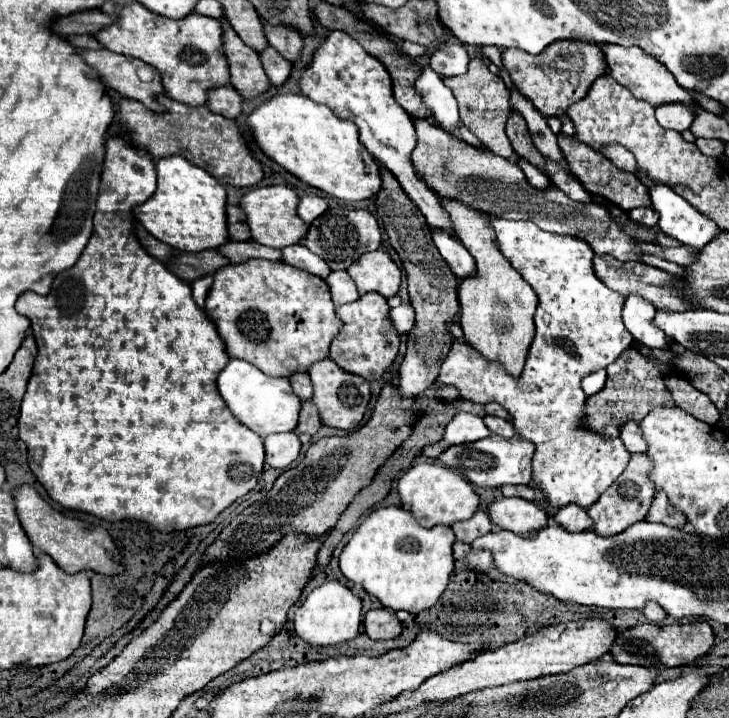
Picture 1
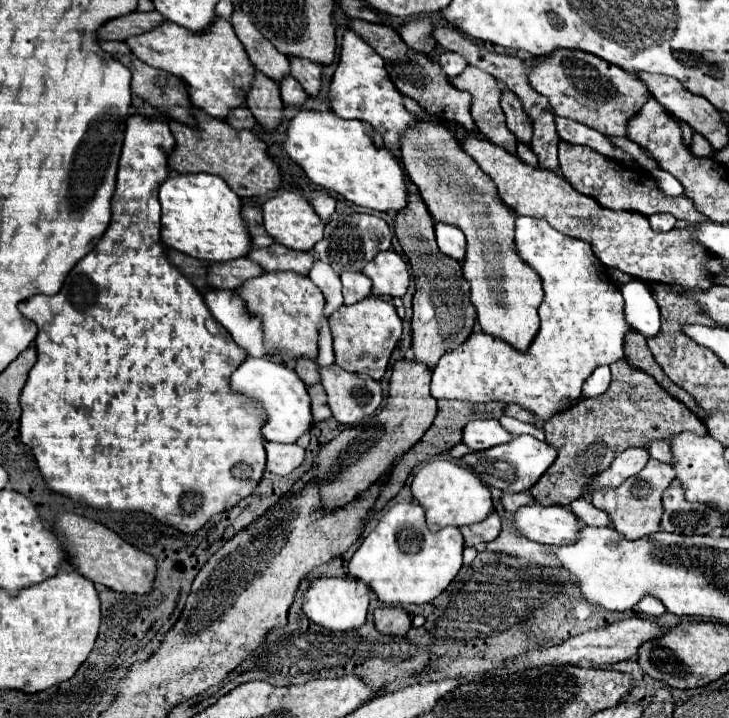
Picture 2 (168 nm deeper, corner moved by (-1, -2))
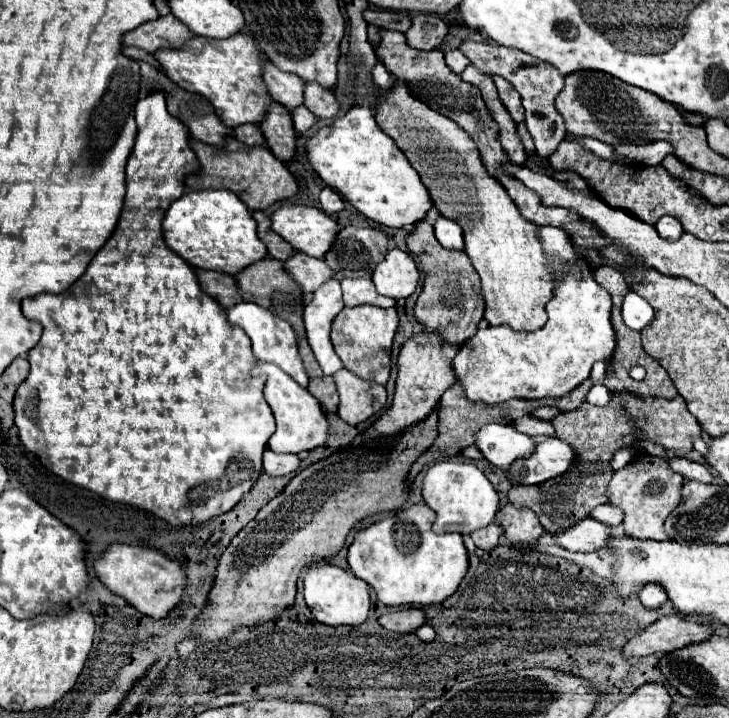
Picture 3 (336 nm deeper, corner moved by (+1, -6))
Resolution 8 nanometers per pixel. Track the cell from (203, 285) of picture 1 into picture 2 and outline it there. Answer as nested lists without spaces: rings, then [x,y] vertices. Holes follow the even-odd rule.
[[[211,289],[203,295],[211,315],[229,331],[233,341],[247,351],[249,357],[267,357],[261,335],[261,321],[245,315],[245,303],[231,297],[227,289]]]

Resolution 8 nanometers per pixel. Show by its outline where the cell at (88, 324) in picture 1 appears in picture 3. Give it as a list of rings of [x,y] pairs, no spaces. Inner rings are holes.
[[[153,91],[145,99],[137,101],[135,107],[135,119],[139,127],[135,149],[127,163],[127,195],[123,213],[119,217],[119,223],[109,237],[109,241],[101,247],[101,251],[93,257],[87,271],[63,293],[39,293],[35,297],[23,299],[23,313],[27,319],[39,321],[43,325],[43,335],[39,343],[29,351],[29,365],[31,371],[27,379],[19,385],[13,409],[15,409],[15,425],[19,429],[21,443],[35,453],[41,463],[59,475],[61,479],[75,483],[79,487],[85,487],[101,497],[107,497],[117,503],[137,505],[161,519],[165,519],[171,525],[187,525],[187,523],[205,523],[221,513],[227,513],[233,509],[241,497],[253,487],[253,483],[261,475],[261,455],[267,447],[269,437],[275,433],[275,421],[273,413],[263,399],[263,385],[265,377],[253,377],[251,369],[257,367],[257,359],[251,351],[251,339],[241,327],[235,327],[227,321],[225,309],[211,299],[201,287],[195,269],[181,259],[175,251],[171,251],[165,245],[163,239],[163,217],[167,207],[179,199],[185,193],[185,179],[187,175],[199,173],[199,161],[189,145],[189,129],[175,117],[169,115],[165,105],[165,93]]]

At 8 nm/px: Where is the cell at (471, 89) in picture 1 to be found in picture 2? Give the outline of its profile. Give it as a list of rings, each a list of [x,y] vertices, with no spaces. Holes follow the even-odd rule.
[[[467,65],[461,75],[451,79],[451,85],[471,95],[471,115],[479,133],[493,145],[515,153],[517,139],[513,139],[513,133],[505,127],[505,115],[501,109],[503,91],[499,81],[489,73]]]

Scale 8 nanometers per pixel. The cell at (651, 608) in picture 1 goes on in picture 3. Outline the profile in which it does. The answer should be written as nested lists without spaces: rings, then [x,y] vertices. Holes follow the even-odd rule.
[[[647,583],[647,585],[641,587],[641,591],[639,591],[639,599],[641,599],[641,603],[643,603],[647,609],[655,609],[655,607],[659,607],[661,603],[667,601],[667,593],[665,593],[663,585],[659,585],[659,583]]]

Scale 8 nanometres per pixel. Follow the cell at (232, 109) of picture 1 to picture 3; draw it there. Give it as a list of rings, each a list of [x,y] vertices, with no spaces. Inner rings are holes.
[[[251,123],[239,125],[233,133],[235,133],[235,137],[237,137],[241,143],[245,143],[245,145],[249,145],[249,147],[265,145],[265,137],[263,137],[259,125],[251,125]]]

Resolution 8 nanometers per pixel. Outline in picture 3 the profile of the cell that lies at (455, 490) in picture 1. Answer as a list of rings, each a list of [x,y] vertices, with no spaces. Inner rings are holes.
[[[439,461],[435,463],[423,481],[423,499],[425,503],[437,513],[433,523],[435,533],[473,533],[477,529],[487,527],[497,509],[499,509],[499,495],[485,473],[475,467],[473,463],[455,463],[455,461]]]

